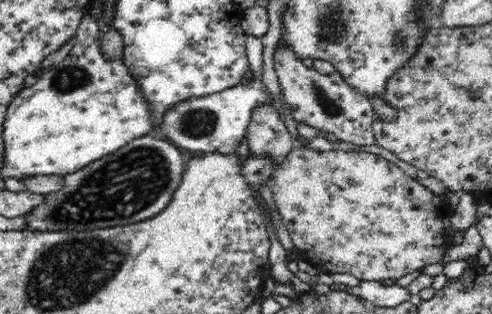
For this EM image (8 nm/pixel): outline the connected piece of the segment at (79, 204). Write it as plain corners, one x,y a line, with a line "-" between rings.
151,133
136,138
82,170
67,174
59,191
47,194
43,205
25,215
28,230
94,230
134,224
157,214
170,204
182,182
184,158
176,145

